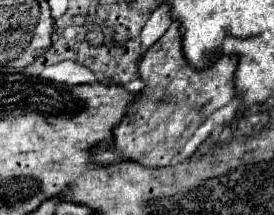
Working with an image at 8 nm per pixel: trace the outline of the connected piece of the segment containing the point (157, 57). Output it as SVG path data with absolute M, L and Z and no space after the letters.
M172 23L170 29L144 53L138 65L140 79L146 87L136 95L128 105L124 119L114 127L112 147L98 149L92 155L92 161L96 165L134 161L144 167L168 167L198 125L234 99L232 77L236 63L238 59L230 55L214 61L214 65L204 71L194 71L182 55L178 23Z

